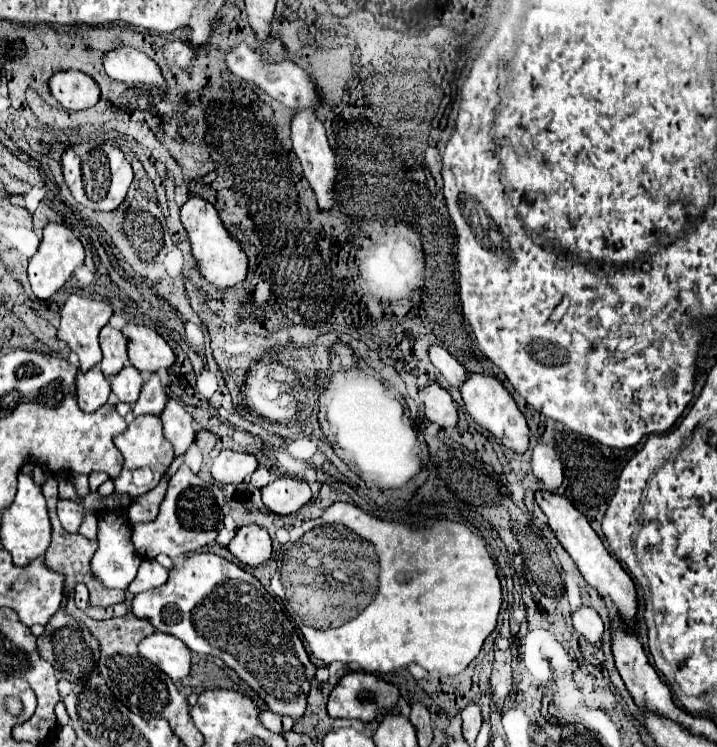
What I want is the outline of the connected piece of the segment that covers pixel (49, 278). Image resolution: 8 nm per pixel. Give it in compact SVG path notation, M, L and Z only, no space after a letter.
M47 224L43 230L41 246L39 246L37 254L29 260L29 282L31 282L33 294L39 300L51 298L59 288L63 288L63 284L71 278L73 270L83 264L83 260L85 260L85 250L83 250L83 244L79 242L79 238L67 226Z

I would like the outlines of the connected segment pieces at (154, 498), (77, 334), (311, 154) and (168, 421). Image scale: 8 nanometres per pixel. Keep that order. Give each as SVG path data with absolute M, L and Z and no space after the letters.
M161 478L161 482L157 484L157 488L153 488L151 492L147 492L147 494L135 498L133 504L131 504L129 510L127 510L127 516L129 516L131 524L155 520L165 490L167 490L167 478Z
M73 294L61 308L59 338L79 356L81 372L91 370L99 360L99 330L109 322L113 310L103 300Z
M295 112L293 114L293 120L291 120L291 138L293 138L293 150L303 166L303 174L305 178L309 180L311 188L315 190L317 194L317 202L319 202L319 208L323 212L329 212L329 210L335 210L337 202L335 202L335 184L337 184L337 172L339 172L339 166L337 166L337 160L335 160L335 154L327 142L327 136L325 136L325 128L323 124L319 122L319 118L315 116L315 112Z
M171 398L161 414L161 420L163 420L163 434L173 444L175 458L183 456L187 448L195 442L195 428L191 416L177 400Z

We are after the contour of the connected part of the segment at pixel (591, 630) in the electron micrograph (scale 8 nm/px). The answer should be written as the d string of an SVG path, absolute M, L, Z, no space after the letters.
M579 606L579 610L573 614L573 626L575 626L575 632L585 636L589 644L593 646L601 644L605 628L603 628L603 620L595 610L587 606Z

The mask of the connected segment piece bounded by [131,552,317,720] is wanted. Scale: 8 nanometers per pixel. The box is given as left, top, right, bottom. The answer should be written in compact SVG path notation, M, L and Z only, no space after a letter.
M189 554L183 562L175 564L169 570L169 580L153 590L141 592L131 602L131 612L137 618L145 618L151 622L151 626L159 632L171 634L179 638L191 652L201 656L217 656L221 658L229 668L233 668L263 700L267 700L267 706L271 712L279 716L291 716L299 718L305 712L307 706L307 694L309 684L315 676L315 666L311 664L293 624L285 616L283 608L275 598L267 594L267 590L261 586L261 582L247 574L237 564L215 556L215 554Z

